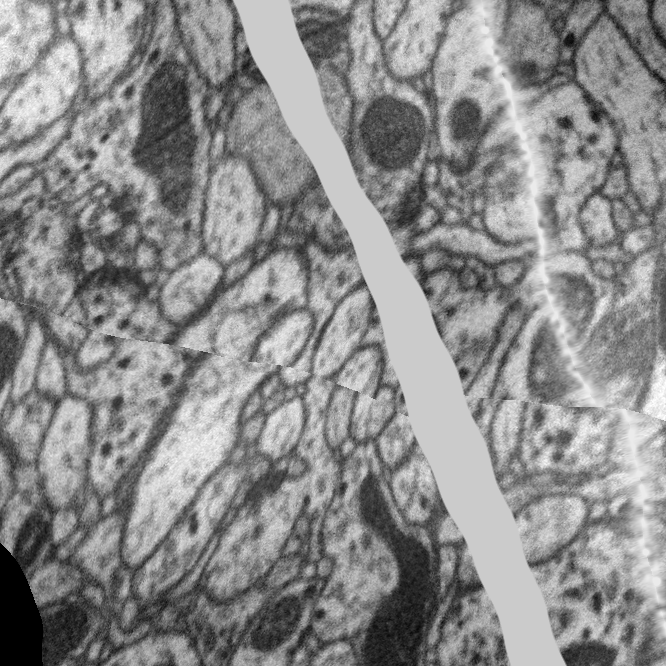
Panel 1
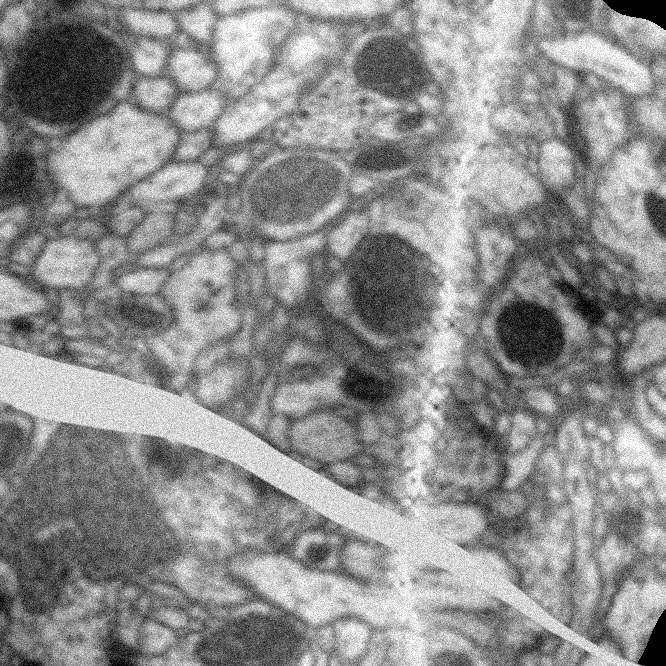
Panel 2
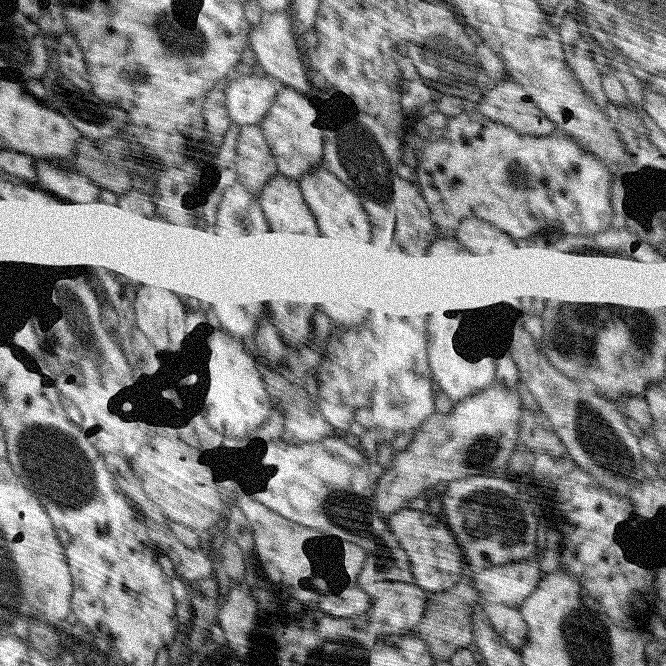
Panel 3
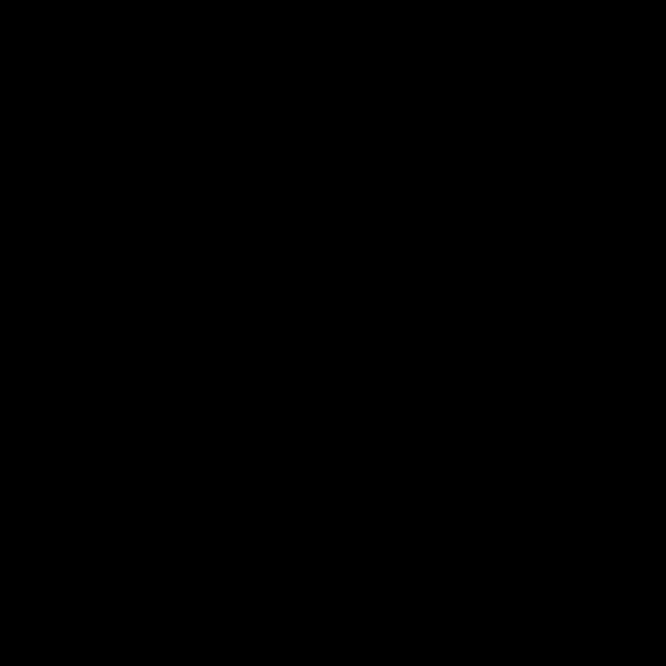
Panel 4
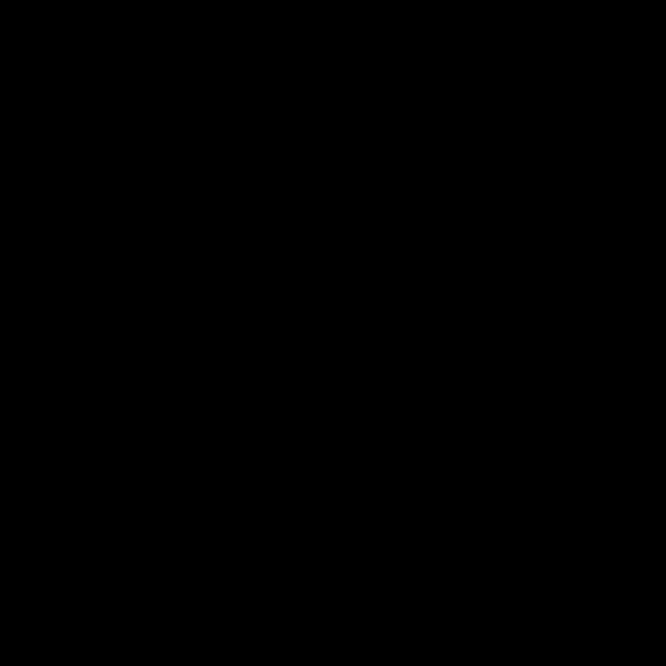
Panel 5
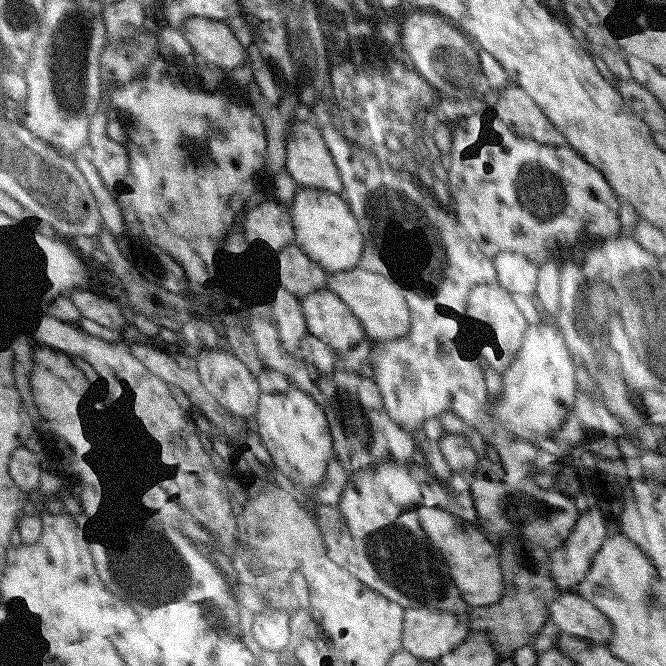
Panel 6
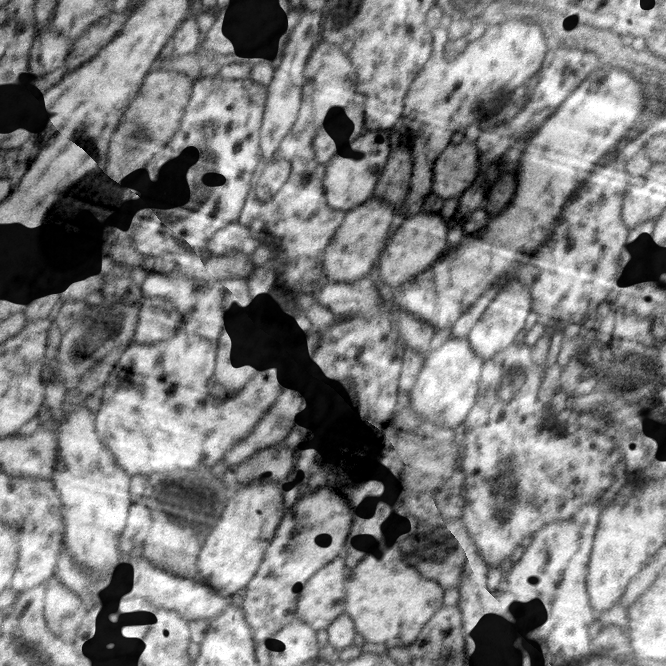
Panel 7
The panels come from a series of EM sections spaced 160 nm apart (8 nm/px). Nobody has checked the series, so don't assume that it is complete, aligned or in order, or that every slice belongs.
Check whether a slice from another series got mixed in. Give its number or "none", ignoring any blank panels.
2

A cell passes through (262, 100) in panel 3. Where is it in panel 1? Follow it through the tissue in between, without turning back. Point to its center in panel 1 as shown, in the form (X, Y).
(282, 430)

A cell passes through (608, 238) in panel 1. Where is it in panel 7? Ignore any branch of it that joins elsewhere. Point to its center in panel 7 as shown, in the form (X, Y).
(159, 320)

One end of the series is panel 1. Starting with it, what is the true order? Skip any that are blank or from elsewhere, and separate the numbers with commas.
1, 7, 6, 3

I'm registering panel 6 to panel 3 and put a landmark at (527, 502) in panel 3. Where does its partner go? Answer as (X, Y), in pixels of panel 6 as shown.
(555, 493)

